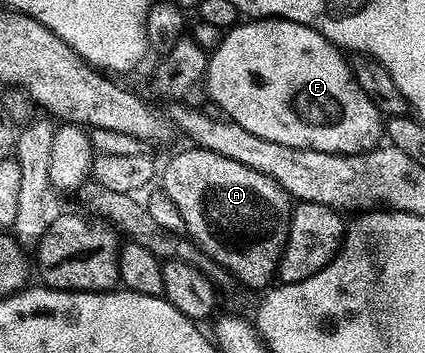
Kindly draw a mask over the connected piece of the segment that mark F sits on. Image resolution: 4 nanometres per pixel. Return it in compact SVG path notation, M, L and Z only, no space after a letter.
M252 18L247 22L237 24L235 28L227 29L220 45L210 53L206 88L208 84L208 92L212 95L213 102L221 108L219 111L227 119L238 122L238 126L243 126L246 130L250 130L250 134L258 134L258 138L270 138L270 142L282 142L282 146L313 148L319 152L338 152L341 154L368 152L371 148L375 148L381 143L382 113L377 110L375 102L362 90L362 86L358 86L358 82L352 77L351 63L346 59L346 56L344 60L344 56L345 53L341 49L331 44L321 32L316 32L313 28L307 28L293 20Z

